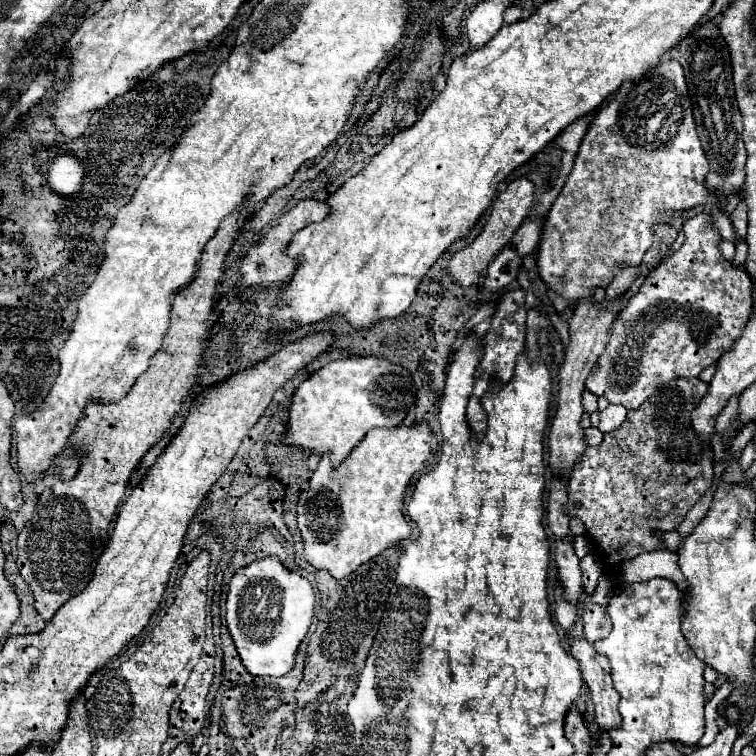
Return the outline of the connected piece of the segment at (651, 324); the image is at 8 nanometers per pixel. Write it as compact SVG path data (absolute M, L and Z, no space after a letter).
M698 214L684 224L686 242L680 250L670 254L662 266L654 268L638 292L630 296L630 302L622 308L622 314L610 326L610 342L598 356L584 386L596 396L606 398L610 404L620 404L628 410L638 408L658 386L676 380L680 376L698 376L704 368L712 366L732 342L740 336L752 308L752 282L744 270L734 268L718 250L720 236L712 230L708 214Z

